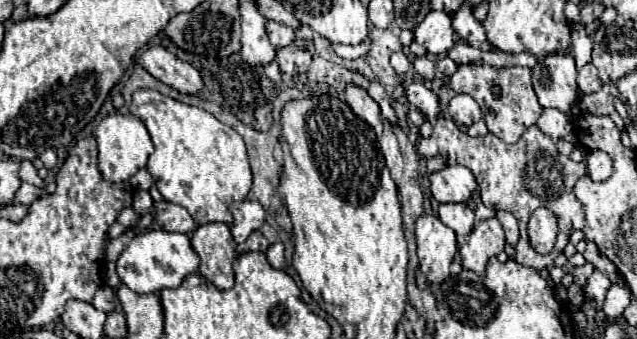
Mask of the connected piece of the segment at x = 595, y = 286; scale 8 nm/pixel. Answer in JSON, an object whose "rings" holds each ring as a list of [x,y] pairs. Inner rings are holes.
{"rings":[[[593,271],[593,275],[587,279],[587,285],[585,285],[585,291],[591,295],[591,299],[593,299],[593,307],[595,309],[601,309],[603,307],[603,301],[605,301],[605,293],[607,293],[607,289],[611,287],[611,281],[609,281],[609,277],[607,275],[603,275],[601,271]]]}

